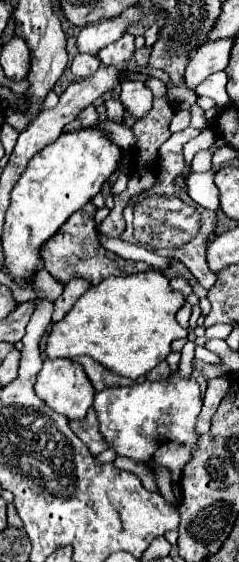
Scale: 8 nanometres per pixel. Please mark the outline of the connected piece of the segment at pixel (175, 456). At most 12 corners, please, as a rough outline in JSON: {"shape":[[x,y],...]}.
{"shape":[[176,370],[96,392],[116,456],[180,482],[202,394]]}

